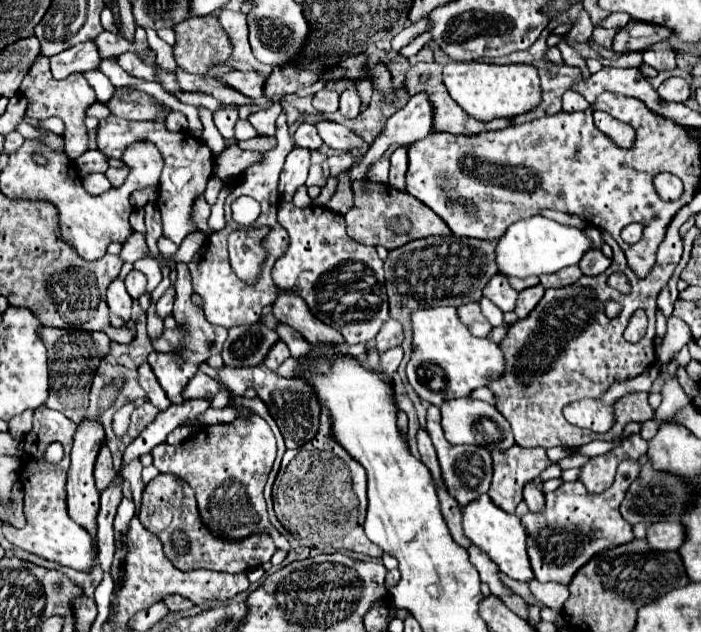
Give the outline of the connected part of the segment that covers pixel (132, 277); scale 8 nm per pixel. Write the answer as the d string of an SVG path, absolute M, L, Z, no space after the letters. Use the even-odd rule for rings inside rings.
M132 270L132 272L124 278L124 282L126 282L128 294L130 294L132 298L140 298L140 296L146 292L146 276L144 276L142 272L138 272L138 270Z

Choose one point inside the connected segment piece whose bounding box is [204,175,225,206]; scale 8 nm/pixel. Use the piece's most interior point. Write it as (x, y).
(214, 185)

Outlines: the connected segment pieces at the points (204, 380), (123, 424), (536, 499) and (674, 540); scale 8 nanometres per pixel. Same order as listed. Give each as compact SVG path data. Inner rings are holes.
M196 372L196 376L194 376L194 378L190 380L190 384L184 388L182 396L184 396L184 400L188 400L188 398L212 400L214 394L218 394L218 392L220 392L220 384L218 384L214 378L206 376L206 374L202 374L202 372Z
M138 398L134 402L125 405L119 409L114 415L114 422L117 422L117 427L114 426L114 430L118 436L122 436L126 432L126 427L128 427L130 422L130 414L134 408L142 406L144 402L147 401L147 398ZM117 428L117 429L116 429ZM125 428L125 429L124 429Z
M532 482L524 486L524 502L528 504L530 512L540 512L542 508L546 508L544 494L536 486L532 486Z
M656 522L648 526L646 542L654 550L678 550L684 542L684 530L680 522Z

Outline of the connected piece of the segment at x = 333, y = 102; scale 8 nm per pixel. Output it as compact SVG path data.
M320 90L312 98L312 106L318 112L336 112L338 110L338 94L332 90Z

